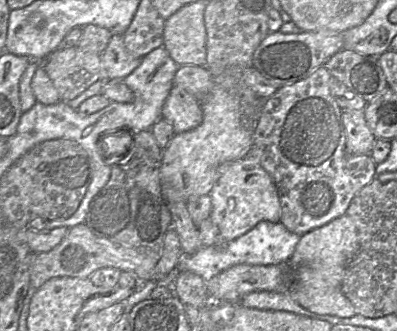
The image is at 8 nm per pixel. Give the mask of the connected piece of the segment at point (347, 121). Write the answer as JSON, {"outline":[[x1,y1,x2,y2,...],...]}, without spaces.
{"outline":[[342,110,341,117,346,132,346,153,370,154,376,138,366,123,364,110]]}

